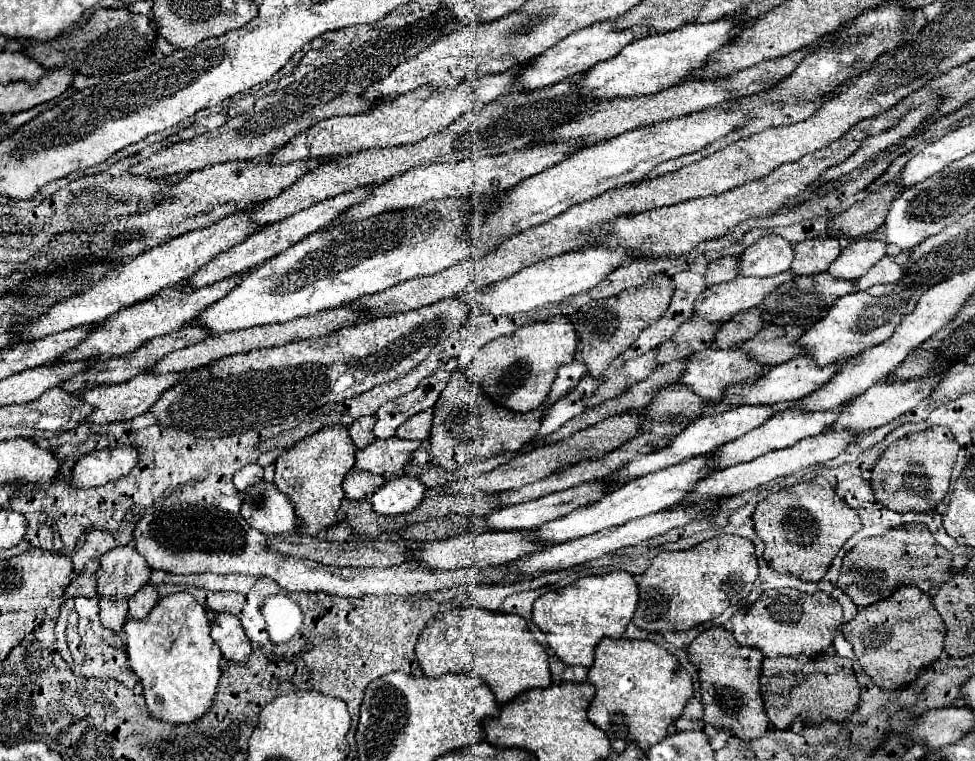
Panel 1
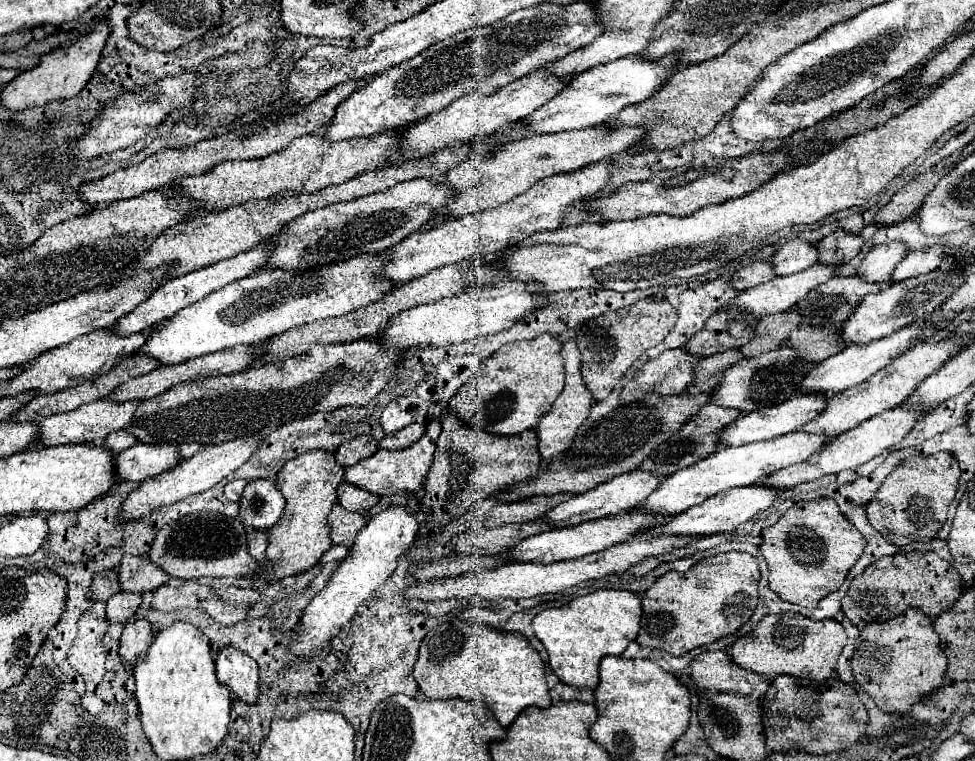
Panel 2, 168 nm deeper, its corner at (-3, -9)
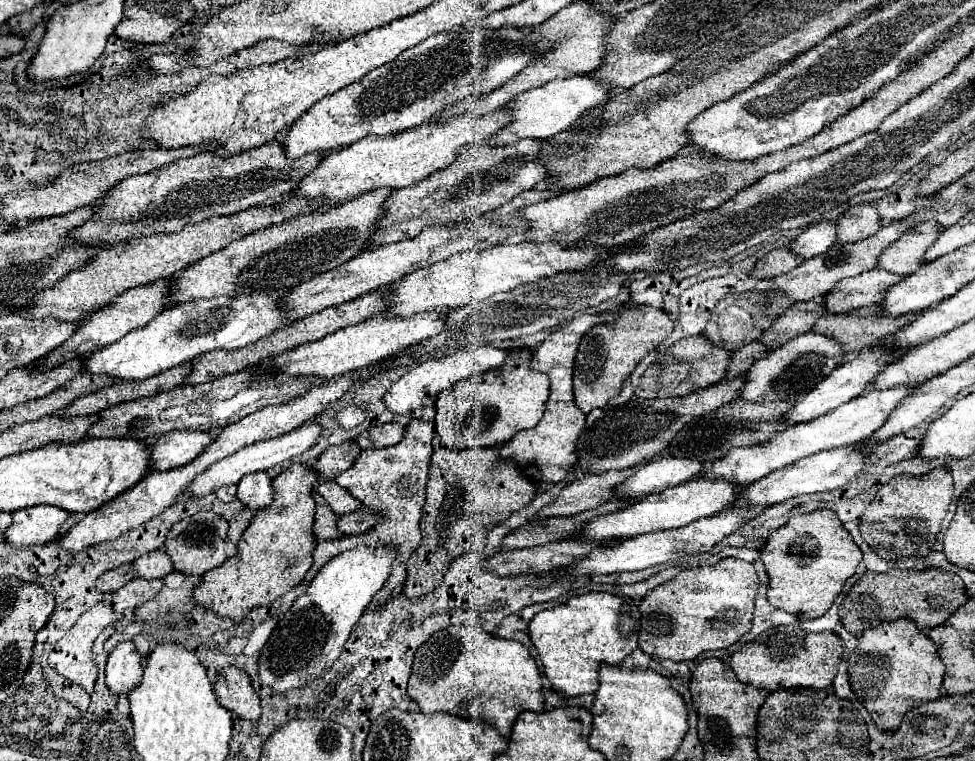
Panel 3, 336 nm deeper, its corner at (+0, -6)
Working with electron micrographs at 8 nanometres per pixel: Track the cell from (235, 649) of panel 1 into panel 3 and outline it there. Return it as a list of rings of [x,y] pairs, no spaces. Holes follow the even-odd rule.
[[[234,666],[224,668],[218,674],[218,682],[214,686],[218,702],[230,710],[236,718],[258,722],[260,718],[260,698],[250,684],[250,678],[244,670]]]

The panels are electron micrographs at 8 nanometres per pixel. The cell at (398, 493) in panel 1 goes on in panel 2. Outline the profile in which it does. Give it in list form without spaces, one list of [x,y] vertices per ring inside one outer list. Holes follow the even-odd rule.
[[[401,505],[389,507],[373,515],[355,537],[351,553],[339,565],[329,585],[307,605],[301,617],[303,633],[291,645],[291,651],[295,655],[309,655],[315,647],[323,647],[327,641],[331,641],[333,635],[339,633],[339,627],[351,621],[357,607],[363,601],[367,601],[375,593],[375,589],[393,573],[393,569],[397,567],[397,557],[409,549],[409,545],[417,535],[417,529],[419,529],[417,517],[407,507]]]

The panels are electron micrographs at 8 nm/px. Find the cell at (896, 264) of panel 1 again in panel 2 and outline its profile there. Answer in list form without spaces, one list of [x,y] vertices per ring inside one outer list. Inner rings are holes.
[[[929,247],[923,251],[913,251],[901,261],[901,265],[897,265],[893,269],[893,277],[889,283],[925,275],[925,273],[937,269],[941,265],[941,259],[943,259],[943,247]]]

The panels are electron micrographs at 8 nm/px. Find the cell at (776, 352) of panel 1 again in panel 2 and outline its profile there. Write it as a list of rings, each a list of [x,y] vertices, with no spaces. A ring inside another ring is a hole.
[[[841,325],[829,327],[797,327],[791,337],[783,343],[783,347],[793,347],[797,357],[803,361],[819,363],[829,355],[839,353],[845,343],[837,341],[837,329]]]

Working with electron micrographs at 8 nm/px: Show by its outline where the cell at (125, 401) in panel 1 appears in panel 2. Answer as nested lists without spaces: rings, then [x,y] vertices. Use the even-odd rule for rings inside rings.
[[[101,399],[101,401],[95,401],[95,403],[87,403],[87,405],[81,405],[73,411],[67,411],[67,413],[57,413],[57,415],[51,415],[47,419],[43,419],[39,425],[39,441],[47,447],[51,445],[65,445],[65,443],[87,443],[87,441],[95,441],[95,439],[105,439],[109,433],[113,431],[119,431],[119,429],[127,429],[131,427],[131,421],[135,417],[135,411],[137,411],[137,405],[141,401],[109,401],[109,399]]]

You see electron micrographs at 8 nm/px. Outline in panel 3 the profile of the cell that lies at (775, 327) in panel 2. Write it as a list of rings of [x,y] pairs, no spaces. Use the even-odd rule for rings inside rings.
[[[820,300],[798,302],[786,314],[782,314],[782,318],[778,318],[778,322],[770,330],[762,334],[760,342],[764,342],[768,348],[774,350],[786,344],[788,340],[792,340],[794,336],[810,332],[812,326],[818,322],[818,318],[822,318],[824,314],[826,314],[826,306]]]

